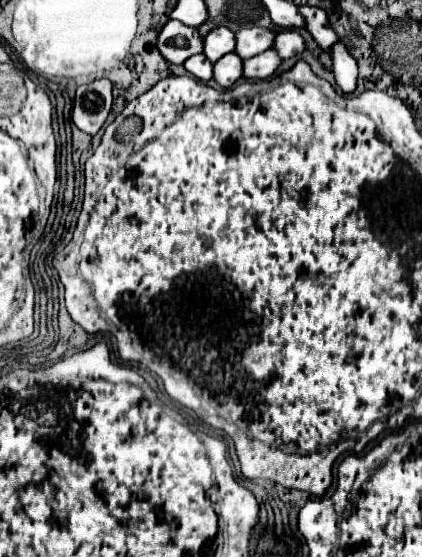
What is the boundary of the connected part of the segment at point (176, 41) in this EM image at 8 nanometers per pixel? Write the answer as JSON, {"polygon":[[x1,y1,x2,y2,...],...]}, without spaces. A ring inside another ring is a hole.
{"polygon":[[167,21,157,35,157,49,169,63,181,65,187,57,203,51,203,41,195,27,179,21]]}

